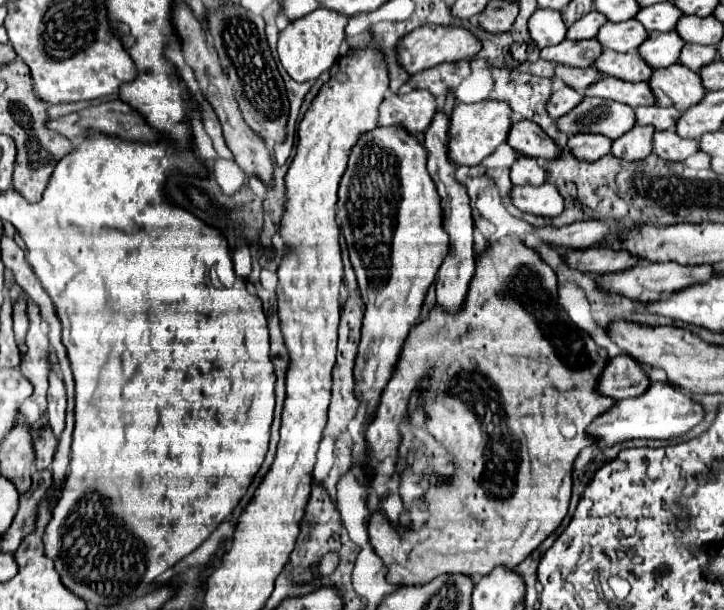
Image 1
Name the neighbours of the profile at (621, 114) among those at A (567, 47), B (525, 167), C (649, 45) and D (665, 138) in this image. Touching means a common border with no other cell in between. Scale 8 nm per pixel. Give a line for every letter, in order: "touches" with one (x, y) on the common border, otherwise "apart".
A: apart
B: apart
C: apart
D: apart

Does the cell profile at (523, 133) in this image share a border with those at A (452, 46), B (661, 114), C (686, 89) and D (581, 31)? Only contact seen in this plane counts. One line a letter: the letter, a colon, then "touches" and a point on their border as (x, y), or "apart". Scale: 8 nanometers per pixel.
A: apart
B: apart
C: apart
D: apart

